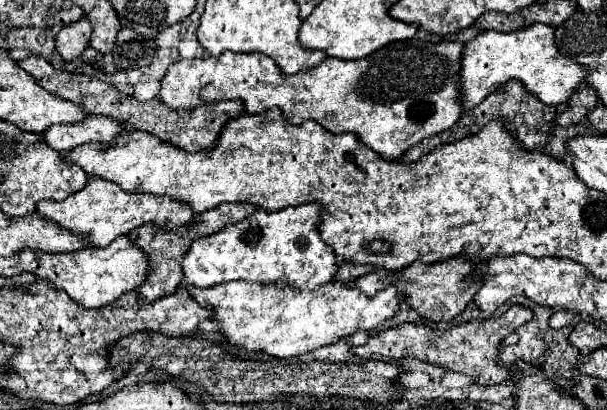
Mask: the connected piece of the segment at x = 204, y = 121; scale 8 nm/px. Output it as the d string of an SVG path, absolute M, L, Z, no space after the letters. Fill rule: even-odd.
M29 55L21 61L17 61L17 65L21 65L21 69L25 69L43 89L47 89L53 95L59 95L67 101L73 101L77 105L83 107L85 113L89 115L103 115L103 117L111 117L113 121L123 123L125 129L139 129L139 131L147 131L155 137L159 137L165 143L171 143L179 149L185 149L189 153L197 153L199 149L205 151L209 149L223 125L233 119L239 117L243 113L243 103L241 101L219 101L219 103L209 103L209 105L199 105L197 109L189 109L189 111L173 111L173 109L165 109L165 105L161 105L161 101L135 101L133 97L117 91L113 85L107 85L95 77L89 75L79 75L79 73L69 73L63 69L55 69L47 59L39 57L39 55Z

